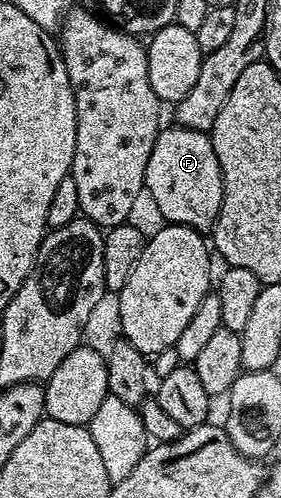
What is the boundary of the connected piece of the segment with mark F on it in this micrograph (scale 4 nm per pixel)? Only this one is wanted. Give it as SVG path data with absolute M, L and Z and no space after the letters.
M179 126L165 127L154 142L154 150L150 152L150 162L146 162L146 178L144 187L147 195L152 195L156 208L170 224L184 224L197 230L211 229L216 223L222 206L222 174L218 166L218 158L214 154L211 135L207 132L190 130Z

